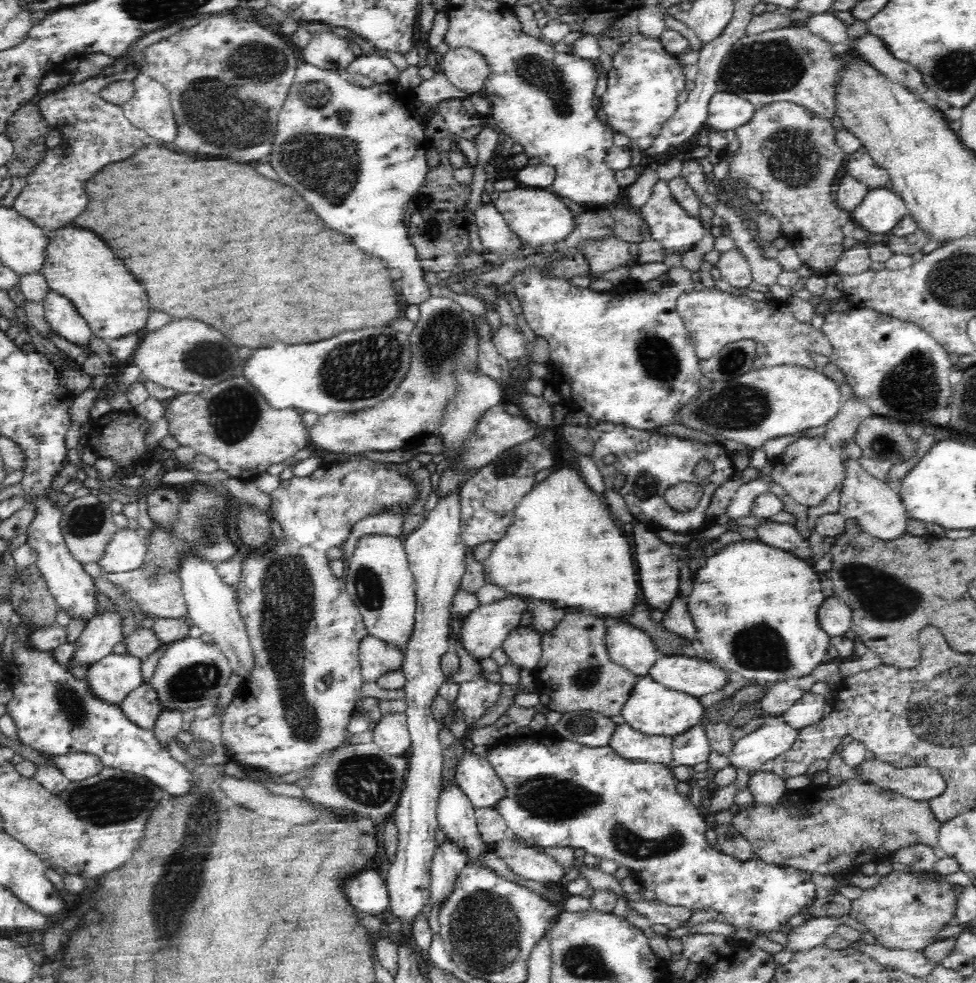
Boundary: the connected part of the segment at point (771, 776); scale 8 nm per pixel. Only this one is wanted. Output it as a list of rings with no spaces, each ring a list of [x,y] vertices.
[[[750,770],[748,787],[756,799],[755,805],[776,805],[788,794],[785,780],[768,770]]]

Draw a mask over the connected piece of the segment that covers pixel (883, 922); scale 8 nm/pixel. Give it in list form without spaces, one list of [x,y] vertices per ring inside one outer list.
[[[892,871],[882,878],[876,879],[875,885],[871,888],[864,889],[860,898],[851,899],[851,908],[849,916],[856,921],[861,922],[870,930],[871,934],[880,942],[884,948],[890,950],[911,950],[923,951],[926,946],[932,944],[932,938],[946,926],[950,920],[955,919],[955,910],[960,898],[960,892],[954,890],[955,884],[936,880],[932,878],[920,878],[912,872]]]

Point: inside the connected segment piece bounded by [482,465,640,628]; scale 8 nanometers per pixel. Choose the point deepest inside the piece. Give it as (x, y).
(563, 545)

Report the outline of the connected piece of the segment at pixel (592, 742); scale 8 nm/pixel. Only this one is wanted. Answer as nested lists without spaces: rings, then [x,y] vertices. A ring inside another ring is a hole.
[[[575,710],[562,713],[554,726],[559,738],[596,748],[610,744],[617,724],[592,710]]]

